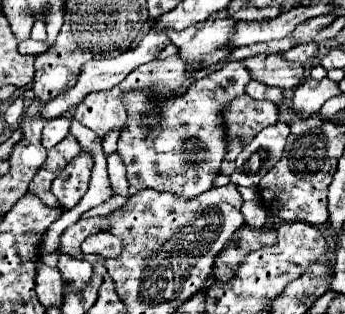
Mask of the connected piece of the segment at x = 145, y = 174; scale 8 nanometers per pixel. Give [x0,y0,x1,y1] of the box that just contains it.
[117,61,251,199]

